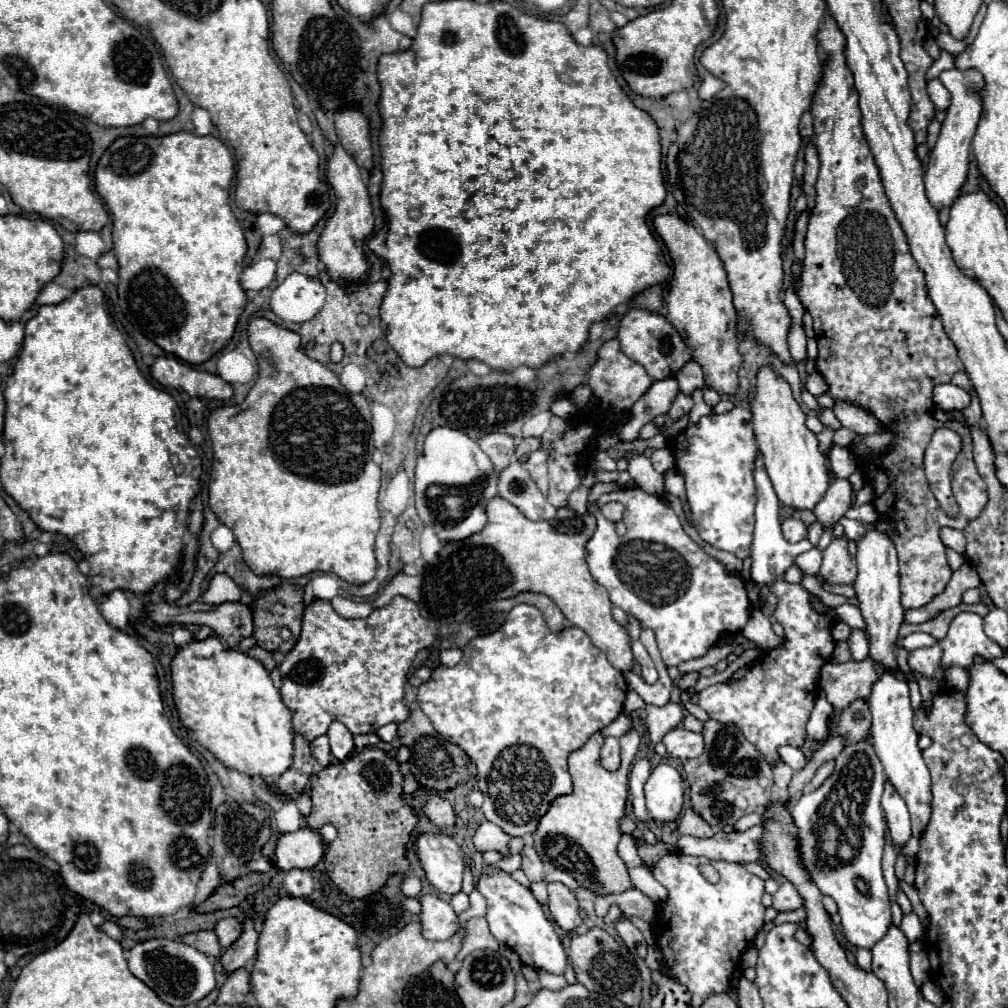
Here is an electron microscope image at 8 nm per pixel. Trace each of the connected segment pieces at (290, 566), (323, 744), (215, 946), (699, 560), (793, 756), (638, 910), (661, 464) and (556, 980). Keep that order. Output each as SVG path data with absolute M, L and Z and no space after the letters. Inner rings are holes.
M254 318L248 326L248 342L250 342L250 348L258 360L258 380L254 382L248 396L240 404L240 410L216 410L208 416L208 434L212 440L212 450L214 450L212 482L210 482L210 508L222 522L212 532L212 544L220 552L230 550L232 544L240 544L244 562L256 574L278 574L280 578L296 578L296 576L304 576L310 572L328 572L328 574L340 576L346 582L364 584L364 582L370 582L376 574L374 538L380 528L378 490L380 490L380 478L382 478L378 464L372 462L374 446L372 446L372 434L370 434L372 432L370 406L366 402L366 396L348 392L330 368L326 368L318 360L308 358L300 348L300 340L302 340L300 334L296 334L294 330L276 326L274 322L270 322L266 318Z
M318 736L316 740L312 740L310 748L312 748L312 756L318 760L320 766L328 766L332 762L332 754L330 754L330 746L328 746L326 736Z
M198 930L198 932L184 934L180 938L182 938L184 944L190 944L190 946L198 948L200 952L204 952L204 954L208 954L212 958L216 958L216 956L222 954L220 944L218 944L218 938L216 938L216 934L212 930Z
M636 486L620 488L600 496L596 504L588 504L588 514L596 518L596 532L586 544L586 562L592 578L608 590L614 606L622 608L626 614L634 616L642 628L648 628L656 634L656 644L666 666L678 666L680 662L702 658L722 638L722 634L726 636L742 632L752 612L748 606L744 580L738 574L728 572L722 562L712 558L684 532L676 512L662 496L648 494ZM612 500L624 504L624 524L628 530L624 536L620 536L614 524L608 522L600 512L600 508Z
M780 746L780 758L792 768L792 770L802 770L806 766L806 758L798 748L790 746Z
M630 888L622 894L604 894L604 900L602 900L602 894L594 894L594 908L600 918L602 914L608 912L612 904L616 904L626 916L636 916L646 922L650 922L656 912L656 904L636 888Z
M660 448L660 450L652 452L652 464L654 464L654 468L658 472L666 472L666 470L674 468L676 458L674 458L674 454L672 454L670 448Z
M538 972L538 982L548 990L562 990L568 984L564 976L552 976L550 972Z

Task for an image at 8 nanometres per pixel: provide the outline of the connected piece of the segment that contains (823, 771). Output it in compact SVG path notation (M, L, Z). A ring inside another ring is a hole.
M828 760L828 762L824 762L818 770L816 770L816 774L814 774L814 778L812 778L812 782L810 782L810 788L818 788L830 774L832 774L832 770L834 770L834 762L832 760Z

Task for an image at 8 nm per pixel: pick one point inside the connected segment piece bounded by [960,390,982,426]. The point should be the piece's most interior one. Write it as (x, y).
(972, 415)

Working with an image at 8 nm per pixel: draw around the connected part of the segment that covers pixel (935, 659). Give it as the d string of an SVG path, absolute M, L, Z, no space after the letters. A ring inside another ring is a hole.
M932 644L930 648L916 648L908 654L908 666L920 676L934 676L940 670L940 644Z

